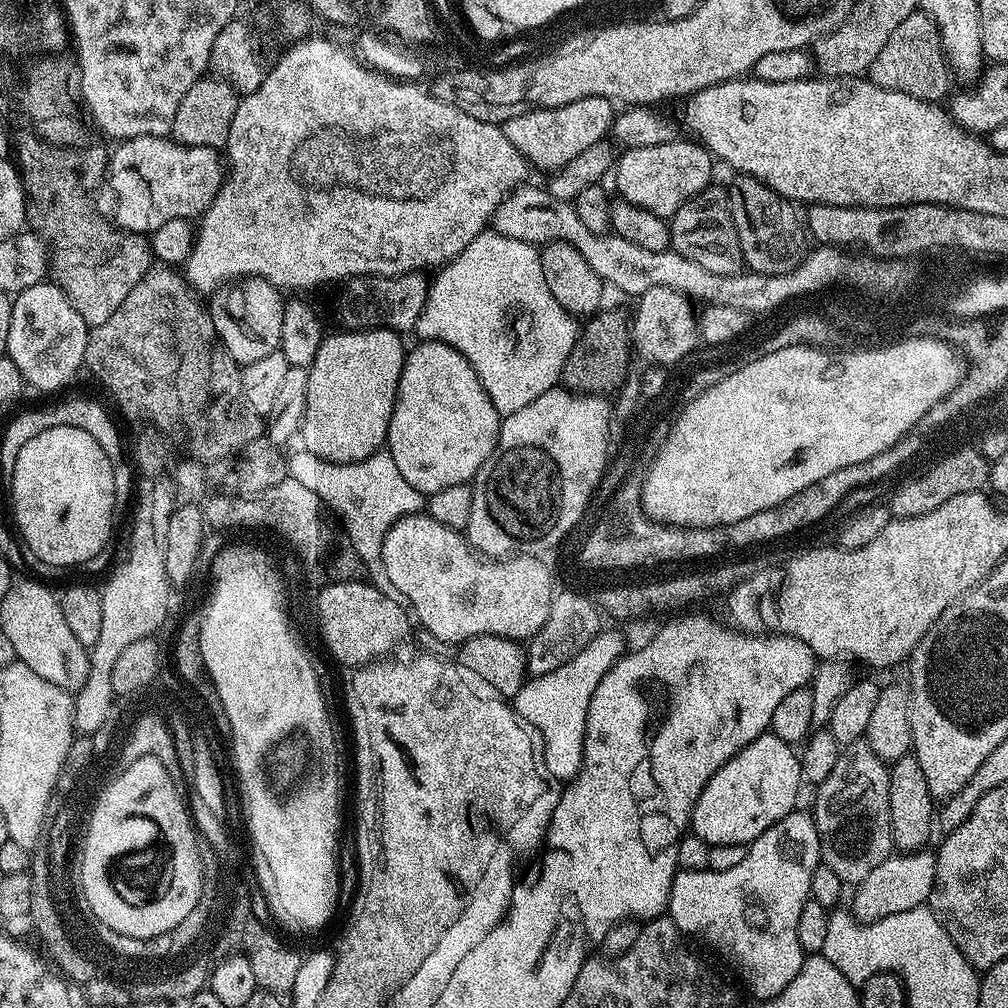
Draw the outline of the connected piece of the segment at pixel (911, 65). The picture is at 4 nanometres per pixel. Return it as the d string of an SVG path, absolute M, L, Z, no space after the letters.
M923 10L910 13L898 26L898 30L894 30L894 34L886 38L886 46L878 50L878 58L874 58L874 62L868 67L867 75L879 88L910 94L919 100L943 101L943 96L949 95L950 69L940 41L940 31L931 16Z

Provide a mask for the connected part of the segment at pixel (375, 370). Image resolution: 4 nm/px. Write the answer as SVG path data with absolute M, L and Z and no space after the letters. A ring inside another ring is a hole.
M369 328L367 330L339 330L333 334L325 335L323 342L318 346L318 354L314 354L314 362L307 369L308 371L308 389L306 390L306 402L304 410L304 419L300 425L299 439L304 439L302 444L303 451L310 454L318 454L318 458L326 458L326 462L335 464L349 464L350 462L362 462L370 458L374 453L381 451L385 447L388 439L388 427L390 418L394 410L394 402L398 394L398 378L402 378L402 366L406 355L406 347L402 341L401 333L392 332L389 328Z

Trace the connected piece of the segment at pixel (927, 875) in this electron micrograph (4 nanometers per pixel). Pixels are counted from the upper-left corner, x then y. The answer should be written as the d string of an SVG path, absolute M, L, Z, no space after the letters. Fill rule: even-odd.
M931 851L893 854L882 866L870 870L861 884L855 885L850 911L857 920L869 924L890 914L902 914L929 903L936 877L936 858Z

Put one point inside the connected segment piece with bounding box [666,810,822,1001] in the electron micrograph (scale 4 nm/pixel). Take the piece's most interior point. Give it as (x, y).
(750, 913)

